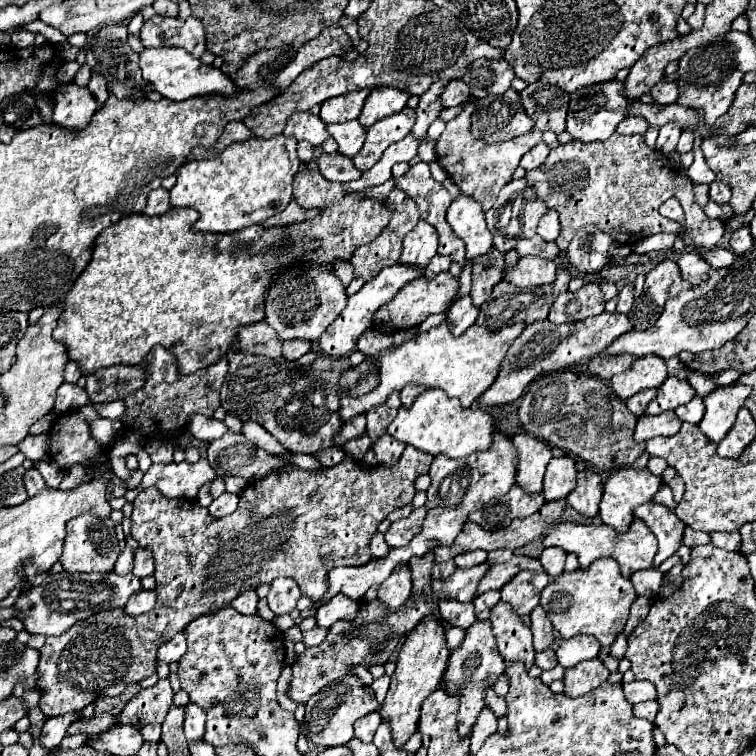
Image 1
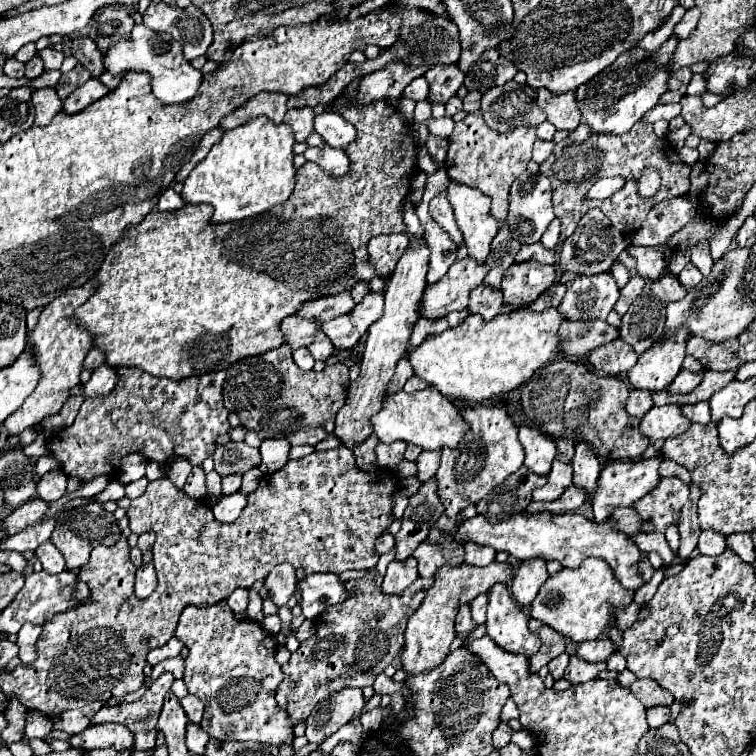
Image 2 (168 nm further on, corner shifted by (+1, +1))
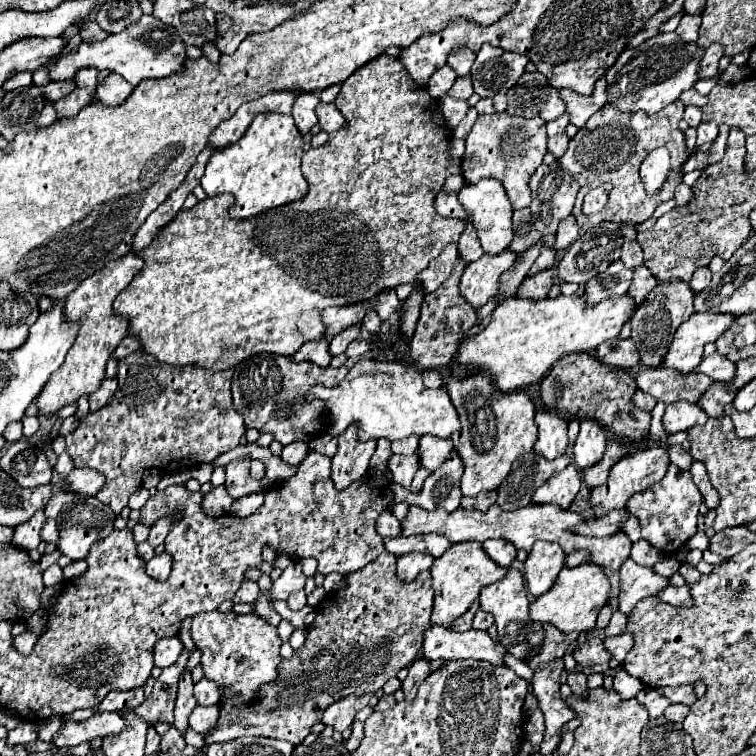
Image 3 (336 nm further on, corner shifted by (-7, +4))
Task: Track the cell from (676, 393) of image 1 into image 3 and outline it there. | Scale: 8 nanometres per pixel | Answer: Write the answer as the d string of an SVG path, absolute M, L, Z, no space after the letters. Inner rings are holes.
M713 353L709 357L705 357L699 367L697 367L699 373L703 375L709 375L711 379L715 381L729 381L733 379L733 371L735 371L735 363L731 363L727 357L719 355L719 353Z

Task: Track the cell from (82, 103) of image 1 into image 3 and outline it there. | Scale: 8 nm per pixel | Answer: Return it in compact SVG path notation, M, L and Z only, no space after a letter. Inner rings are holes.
M109 73L103 83L95 89L95 99L103 105L119 105L127 99L127 95L133 91L133 85L127 83L123 77Z

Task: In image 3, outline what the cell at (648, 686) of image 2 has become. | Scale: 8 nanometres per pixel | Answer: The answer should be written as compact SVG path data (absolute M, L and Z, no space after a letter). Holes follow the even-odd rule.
M677 685L677 687L661 687L659 689L661 695L665 695L671 703L683 703L683 705L691 705L695 703L695 691L691 685Z

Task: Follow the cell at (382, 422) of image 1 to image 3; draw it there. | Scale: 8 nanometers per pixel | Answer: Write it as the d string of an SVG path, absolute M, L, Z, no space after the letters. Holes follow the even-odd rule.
M459 259L459 263L455 265L455 271L451 273L451 279L447 279L447 283L443 283L443 287L439 287L437 291L427 293L423 299L421 317L419 317L415 335L411 339L411 359L421 369L439 369L447 365L451 361L451 355L455 355L455 347L459 345L459 339L463 339L463 331L477 323L475 309L467 305L465 299L461 299L457 289L465 265L467 263Z

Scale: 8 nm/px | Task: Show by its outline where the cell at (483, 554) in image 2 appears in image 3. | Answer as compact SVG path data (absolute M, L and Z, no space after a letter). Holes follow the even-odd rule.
M487 539L483 543L483 551L501 567L509 567L517 555L517 549L505 539Z

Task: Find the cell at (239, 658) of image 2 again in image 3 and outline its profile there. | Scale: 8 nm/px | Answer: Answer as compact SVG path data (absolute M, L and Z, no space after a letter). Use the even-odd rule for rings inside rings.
M233 611L199 613L191 621L191 637L201 651L201 667L205 679L215 681L223 697L235 697L241 703L257 699L263 683L273 683L279 677L279 647L281 639L277 629L257 615L237 615Z

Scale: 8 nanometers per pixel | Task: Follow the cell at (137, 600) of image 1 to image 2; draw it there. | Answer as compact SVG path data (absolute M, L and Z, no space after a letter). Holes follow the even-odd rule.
M141 564L135 576L135 596L143 600L155 590L155 586L157 586L157 576L153 564Z

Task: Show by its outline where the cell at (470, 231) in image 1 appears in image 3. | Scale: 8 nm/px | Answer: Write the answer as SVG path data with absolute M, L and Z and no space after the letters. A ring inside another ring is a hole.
M481 179L475 185L465 185L459 191L459 203L463 205L463 209L471 215L473 219L473 227L477 229L477 237L481 241L481 247L485 253L489 255L497 255L501 251L507 249L507 245L513 239L513 229L511 229L511 203L505 195L503 185L497 179Z

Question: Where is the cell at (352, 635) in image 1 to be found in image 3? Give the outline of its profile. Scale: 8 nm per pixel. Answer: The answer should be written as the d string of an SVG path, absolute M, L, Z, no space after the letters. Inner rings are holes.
M383 551L379 559L347 579L343 589L327 593L315 607L315 621L307 627L307 639L291 659L281 661L279 679L263 687L255 703L243 705L227 699L221 705L219 727L207 735L207 745L243 735L273 737L299 745L331 703L347 695L379 691L399 669L409 667L419 657L423 633L431 627L431 577L401 583L395 577L395 557Z

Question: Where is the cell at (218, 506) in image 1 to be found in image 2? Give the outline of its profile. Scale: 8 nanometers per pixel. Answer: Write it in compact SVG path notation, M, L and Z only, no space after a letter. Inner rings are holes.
M235 492L231 496L223 496L213 506L215 520L219 520L219 522L235 522L239 518L239 514L243 512L243 506L247 506L247 496L245 494Z

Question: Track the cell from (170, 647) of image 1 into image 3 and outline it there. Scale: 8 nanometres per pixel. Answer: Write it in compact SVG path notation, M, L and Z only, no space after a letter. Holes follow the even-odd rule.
M169 637L169 639L161 639L159 643L155 643L155 665L157 667L169 667L171 663L177 661L177 657L183 653L183 643L179 641L179 637Z

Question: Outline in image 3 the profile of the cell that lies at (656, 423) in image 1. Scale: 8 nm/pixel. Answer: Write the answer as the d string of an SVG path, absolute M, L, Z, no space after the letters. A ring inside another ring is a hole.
M675 401L667 405L665 415L663 415L663 429L667 433L677 433L677 431L689 431L693 425L703 425L707 423L705 411L697 403L687 403L687 401Z

